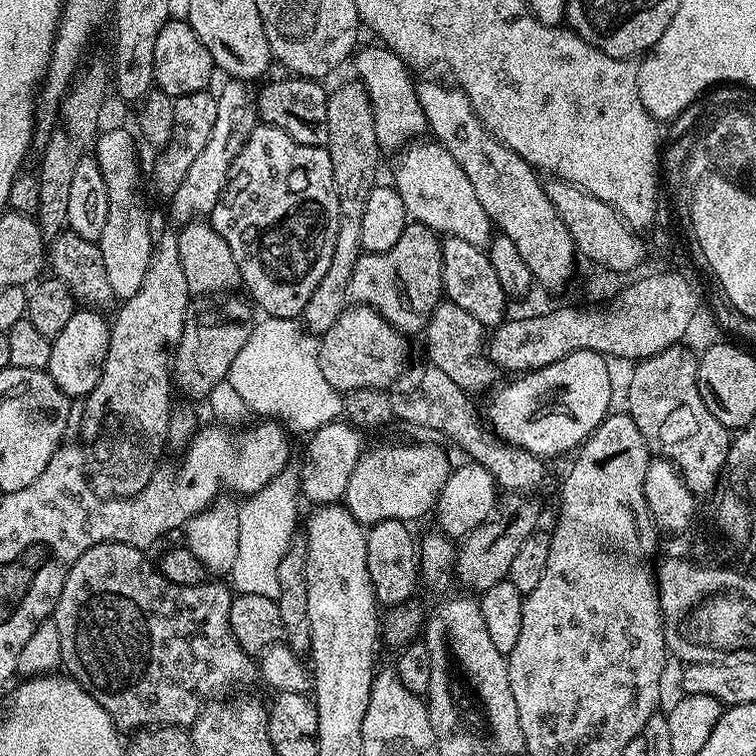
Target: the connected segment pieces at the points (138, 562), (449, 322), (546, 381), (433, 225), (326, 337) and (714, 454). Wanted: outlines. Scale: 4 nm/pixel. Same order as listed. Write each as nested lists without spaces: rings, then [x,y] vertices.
[[[111,542],[99,544],[90,550],[86,550],[86,554],[82,554],[82,558],[78,558],[78,562],[74,562],[74,566],[70,566],[70,574],[66,574],[66,586],[62,586],[62,594],[58,598],[54,613],[54,619],[58,626],[58,638],[62,642],[60,663],[63,671],[72,679],[77,680],[91,694],[94,702],[98,702],[98,706],[102,706],[106,710],[106,714],[116,723],[117,729],[124,734],[132,734],[137,730],[153,726],[191,726],[200,716],[206,701],[212,698],[207,698],[207,696],[212,696],[215,692],[220,691],[228,694],[231,693],[228,692],[231,688],[236,688],[239,684],[257,683],[258,680],[257,661],[248,654],[246,649],[242,648],[238,638],[232,633],[231,604],[234,597],[233,589],[227,583],[224,585],[205,582],[194,586],[175,584],[162,575],[159,567],[153,561],[151,564],[144,556],[147,555],[134,546]]]
[[[447,298],[441,299],[435,310],[428,315],[428,323],[422,329],[423,336],[428,343],[427,359],[451,381],[456,382],[462,391],[475,394],[474,392],[480,392],[483,388],[491,389],[497,383],[498,369],[488,359],[482,343],[486,336],[485,326],[478,322],[478,318],[474,318],[474,314],[466,314],[462,306]]]
[[[578,350],[574,354],[566,354],[550,366],[533,368],[531,372],[523,373],[519,378],[509,379],[512,380],[509,384],[502,385],[501,383],[491,393],[493,396],[488,400],[488,416],[486,412],[487,423],[492,432],[505,443],[529,451],[536,457],[560,456],[568,451],[571,453],[579,449],[586,439],[584,424],[588,424],[587,426],[599,424],[605,416],[609,415],[613,407],[611,406],[612,372],[608,369],[608,364],[609,361],[600,352]]]
[[[409,142],[399,149],[396,169],[392,176],[396,193],[402,198],[409,217],[415,223],[424,224],[437,234],[462,238],[470,246],[487,249],[492,242],[494,225],[492,218],[482,210],[482,202],[474,195],[470,178],[462,171],[462,166],[441,144],[429,142]]]
[[[365,304],[349,306],[338,322],[323,332],[318,366],[322,366],[326,382],[330,382],[341,394],[355,388],[388,390],[409,363],[408,340],[405,333],[390,326],[390,322],[386,322],[386,318],[382,318],[373,308]]]
[[[684,347],[667,348],[650,358],[639,361],[633,367],[636,369],[628,380],[626,411],[634,418],[634,426],[638,426],[649,453],[653,457],[670,461],[686,482],[686,486],[690,486],[694,495],[697,498],[704,498],[715,490],[716,483],[724,472],[724,463],[729,463],[730,449],[733,447],[734,440],[730,435],[730,429],[722,422],[718,422],[718,418],[710,414],[706,402],[702,402],[702,394],[696,385],[698,356],[695,351],[692,353],[690,349]]]

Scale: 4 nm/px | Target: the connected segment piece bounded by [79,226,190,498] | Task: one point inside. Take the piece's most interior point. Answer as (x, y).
(124, 430)

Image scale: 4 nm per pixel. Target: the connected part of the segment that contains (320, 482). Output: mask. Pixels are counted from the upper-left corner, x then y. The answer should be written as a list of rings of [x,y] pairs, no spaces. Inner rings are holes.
[[[343,419],[333,420],[332,423],[320,427],[311,433],[308,446],[304,452],[302,466],[299,465],[300,489],[303,499],[311,505],[335,504],[345,499],[350,474],[359,462],[362,449],[365,447],[361,429],[353,428]]]

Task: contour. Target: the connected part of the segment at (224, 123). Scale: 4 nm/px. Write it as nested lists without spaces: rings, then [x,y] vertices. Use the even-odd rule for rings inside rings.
[[[228,78],[223,81],[220,92],[215,93],[218,114],[214,118],[214,130],[210,130],[210,138],[206,138],[206,146],[194,162],[190,162],[190,170],[186,170],[186,178],[182,178],[182,186],[170,198],[172,212],[170,220],[173,225],[183,226],[193,218],[207,217],[224,192],[224,187],[232,175],[232,163],[242,146],[250,138],[250,134],[258,126],[254,92],[251,92],[245,81]]]

